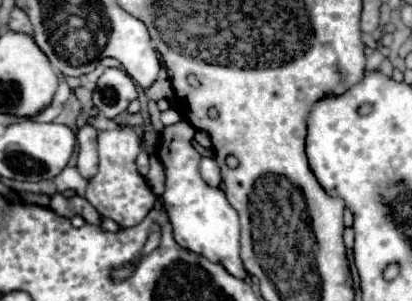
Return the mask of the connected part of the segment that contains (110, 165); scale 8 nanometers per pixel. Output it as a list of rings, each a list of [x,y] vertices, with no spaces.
[[[119,126],[115,130],[101,130],[97,136],[98,172],[89,180],[85,198],[97,208],[101,216],[115,220],[121,228],[139,224],[153,208],[157,196],[151,192],[145,178],[135,168],[135,158],[141,152],[141,138],[131,126]]]

